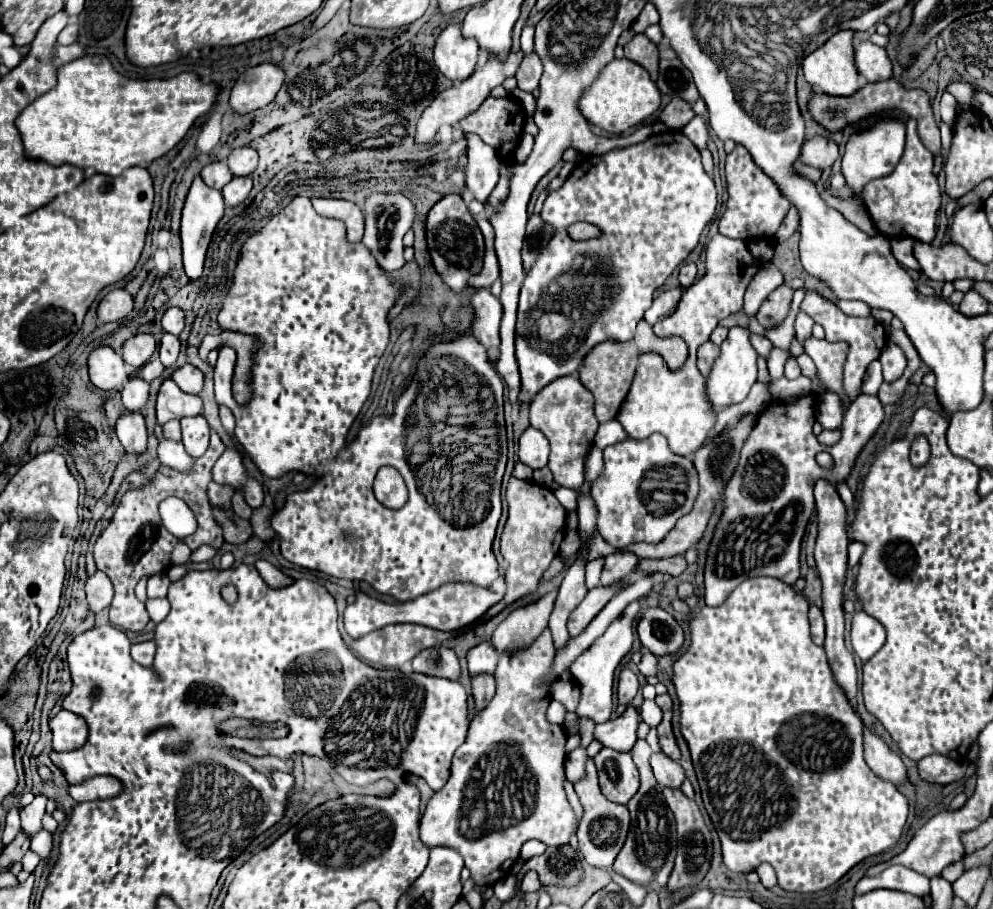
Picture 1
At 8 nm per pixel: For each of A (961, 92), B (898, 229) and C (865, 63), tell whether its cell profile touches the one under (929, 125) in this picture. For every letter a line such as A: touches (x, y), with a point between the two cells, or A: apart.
A: apart
B: touches (920, 138)
C: touches (878, 81)

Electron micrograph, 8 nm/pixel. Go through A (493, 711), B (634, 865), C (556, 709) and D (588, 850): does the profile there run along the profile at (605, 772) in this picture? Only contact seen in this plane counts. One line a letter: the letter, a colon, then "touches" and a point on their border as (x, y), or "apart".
A: apart
B: touches (639, 777)
C: apart
D: touches (599, 786)

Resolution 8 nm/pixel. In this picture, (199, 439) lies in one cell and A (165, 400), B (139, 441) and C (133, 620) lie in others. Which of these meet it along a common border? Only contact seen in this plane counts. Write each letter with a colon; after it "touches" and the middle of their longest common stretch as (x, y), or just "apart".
A: touches (190, 416)
B: apart
C: touches (208, 445)

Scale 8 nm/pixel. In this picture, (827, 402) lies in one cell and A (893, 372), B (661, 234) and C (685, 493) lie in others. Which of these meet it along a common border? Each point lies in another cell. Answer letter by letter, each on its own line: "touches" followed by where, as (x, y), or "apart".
A: apart
B: apart
C: apart

